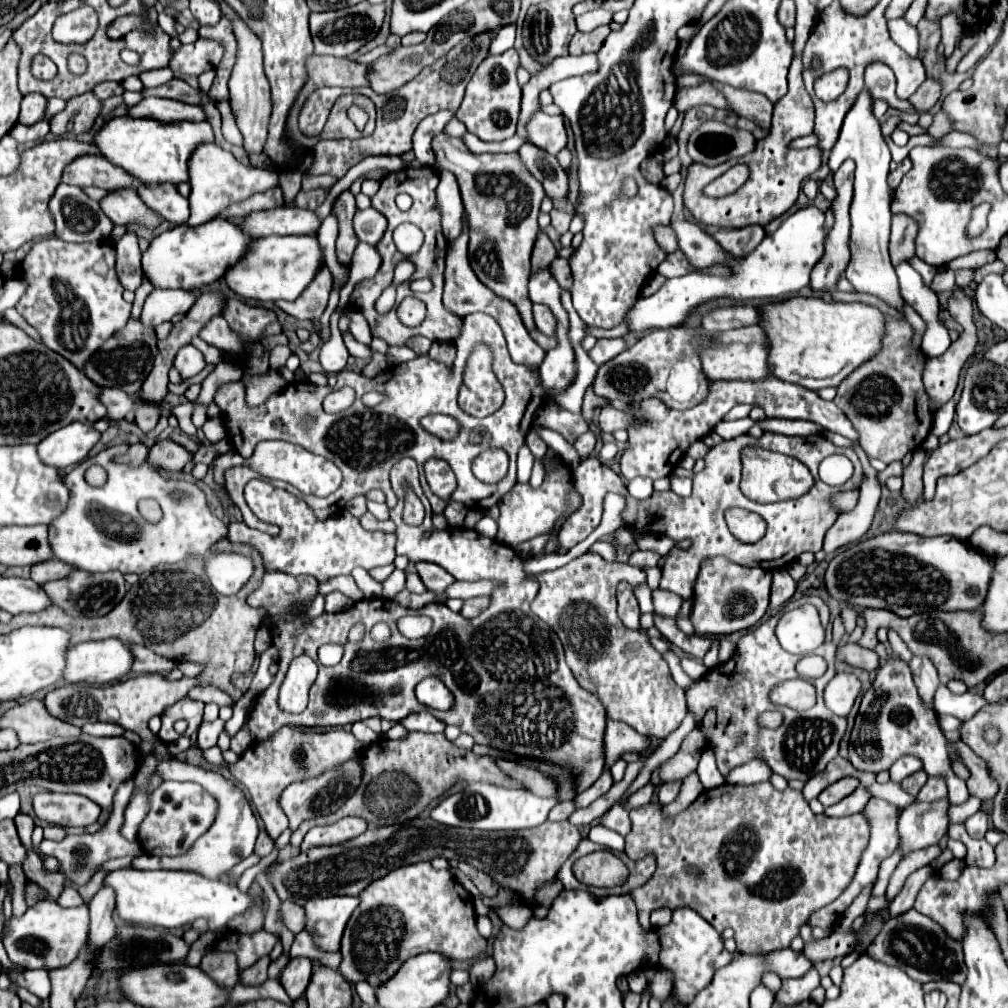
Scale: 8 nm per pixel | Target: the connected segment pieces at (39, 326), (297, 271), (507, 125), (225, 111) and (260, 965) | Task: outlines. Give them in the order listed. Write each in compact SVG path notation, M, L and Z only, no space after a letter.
M56 236L38 240L32 244L26 258L20 262L16 276L26 278L26 294L18 300L16 310L24 316L24 320L38 330L42 344L46 344L50 350L72 362L78 370L86 366L86 360L92 358L92 354L102 346L106 338L116 334L122 326L126 326L130 318L132 304L124 302L122 292L124 286L118 282L118 274L114 270L116 254L114 254L114 242L110 238L102 242L84 242L84 244L70 244L62 242Z
M266 236L258 238L246 252L242 262L236 262L230 272L222 278L226 286L242 298L274 302L274 300L296 300L302 290L312 282L316 270L324 260L322 248L316 238L310 236Z
M514 48L506 50L504 54L486 58L478 70L474 72L472 80L466 86L464 100L456 112L456 118L466 124L468 132L474 132L480 140L492 142L492 140L504 140L514 136L518 112L520 112L520 86L516 80L516 68L520 66L518 54Z
M222 100L220 104L216 104L216 108L218 108L220 114L222 114L223 137L226 138L230 144L242 148L242 134L238 132L238 127L232 115L229 102L227 100Z
M260 958L254 966L246 968L240 972L240 984L248 984L248 986L260 986L268 976L266 970L270 966L270 958Z

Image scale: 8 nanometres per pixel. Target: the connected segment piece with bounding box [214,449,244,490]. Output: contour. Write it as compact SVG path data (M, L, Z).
M234 449L220 454L220 456L214 460L214 480L216 480L216 484L226 490L226 486L224 486L224 472L228 468L241 466L243 464L244 458Z

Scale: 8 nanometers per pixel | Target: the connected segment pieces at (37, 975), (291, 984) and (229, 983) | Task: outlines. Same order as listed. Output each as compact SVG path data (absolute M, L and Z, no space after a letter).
M8 970L8 976L12 984L30 990L38 998L46 998L50 994L50 986L46 982L46 972L48 970Z
M290 958L286 968L282 970L280 982L292 1000L298 1000L304 994L310 982L310 972L312 972L312 962L308 958Z
M206 952L198 968L202 968L220 986L226 986L226 990L238 984L238 966L234 954L230 952Z

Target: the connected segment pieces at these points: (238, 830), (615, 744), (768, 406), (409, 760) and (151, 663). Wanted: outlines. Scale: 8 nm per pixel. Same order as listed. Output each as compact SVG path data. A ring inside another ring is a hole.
M170 758L170 760L162 760L158 762L156 770L154 770L162 780L190 780L190 782L198 782L208 794L212 794L218 802L218 814L216 820L212 822L212 828L206 830L206 834L202 834L202 838L198 838L198 842L194 842L194 846L182 854L182 856L148 856L142 854L138 858L132 860L132 868L142 868L142 870L186 870L186 872L196 872L196 874L204 874L210 880L222 880L226 876L226 872L230 872L236 864L238 858L246 858L253 853L256 839L259 833L259 826L250 802L246 800L244 792L228 778L224 778L218 772L206 770L202 766L192 766L184 760L178 758Z
M612 722L606 724L606 766L612 766L624 752L646 752L652 746L652 740L646 736L640 736L624 722Z
M766 376L758 382L742 382L742 380L716 380L710 382L708 396L694 408L690 410L674 410L668 412L664 402L658 402L658 398L646 398L646 402L630 404L632 408L642 412L642 422L628 426L628 442L630 448L626 450L622 458L622 474L626 480L632 480L636 476L648 476L652 480L670 476L678 460L686 454L690 444L706 436L708 432L714 430L714 426L724 418L724 414L730 412L730 408L738 404L750 404L758 406L764 410L766 418L794 418L794 420L812 420L820 424L824 430L838 432L850 440L858 440L856 430L852 428L850 420L844 416L844 412L834 404L822 400L816 392L810 392L798 384L790 384L784 380L778 380L774 376Z
M408 732L400 740L378 738L366 750L362 750L362 786L352 794L344 806L324 818L312 818L302 822L302 826L292 834L294 848L300 848L306 832L312 826L332 824L344 816L358 816L368 822L370 828L390 826L394 822L406 822L424 812L424 808L454 784L462 782L490 782L490 784L506 784L506 774L498 768L498 764L490 756L476 756L472 750L456 748L442 734L426 734L426 732Z
M132 646L130 650L134 652L134 674L168 674L174 668L174 662L168 658L162 658L154 654L152 650L146 650L144 646Z

